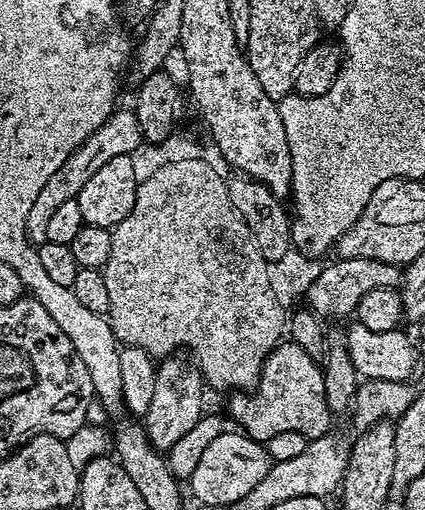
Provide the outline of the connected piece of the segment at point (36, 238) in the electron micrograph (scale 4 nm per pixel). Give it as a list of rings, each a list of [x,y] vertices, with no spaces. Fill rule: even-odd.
[[[115,109],[109,120],[98,128],[92,136],[88,136],[88,140],[76,152],[72,152],[72,156],[68,160],[64,160],[64,164],[60,164],[60,168],[56,168],[56,172],[52,172],[52,180],[48,180],[48,184],[44,184],[44,188],[40,191],[40,196],[36,196],[31,210],[28,211],[28,224],[26,225],[26,236],[31,243],[41,244],[46,241],[48,224],[52,220],[52,215],[66,201],[77,198],[80,188],[84,188],[84,184],[88,184],[89,178],[98,169],[104,168],[104,164],[108,164],[108,160],[114,159],[115,156],[133,155],[134,149],[140,144],[143,145],[143,142],[140,124],[136,120],[133,109]]]

